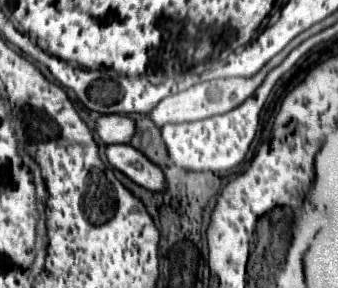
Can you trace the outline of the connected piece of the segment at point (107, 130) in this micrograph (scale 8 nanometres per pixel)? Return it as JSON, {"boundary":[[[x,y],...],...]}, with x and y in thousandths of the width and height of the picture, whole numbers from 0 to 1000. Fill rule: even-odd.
{"boundary":[[[296,403],[284,417],[278,458],[308,500],[379,500],[396,465],[396,424],[379,403]]]}

